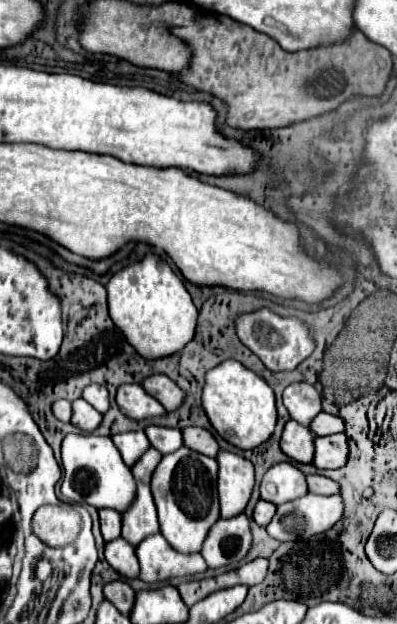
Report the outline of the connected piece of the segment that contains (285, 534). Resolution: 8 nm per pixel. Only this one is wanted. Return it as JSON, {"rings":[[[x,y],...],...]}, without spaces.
{"rings":[[[307,493],[295,501],[279,505],[275,517],[267,525],[267,533],[277,541],[307,539],[333,527],[341,515],[343,503],[339,495],[323,497]]]}

